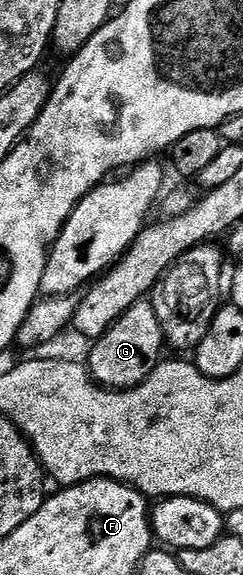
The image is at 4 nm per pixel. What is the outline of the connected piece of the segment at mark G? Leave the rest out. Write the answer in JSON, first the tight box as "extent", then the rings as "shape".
{"extent":[88,299,164,391],"shape":[[[143,299],[132,303],[132,307],[128,307],[128,311],[124,311],[124,315],[116,319],[116,323],[112,323],[110,330],[91,345],[94,346],[90,349],[88,368],[90,376],[99,385],[121,391],[135,389],[137,385],[144,383],[144,379],[148,379],[148,375],[152,375],[154,368],[159,365],[163,356],[162,349],[164,350],[162,328],[153,300]]]}

